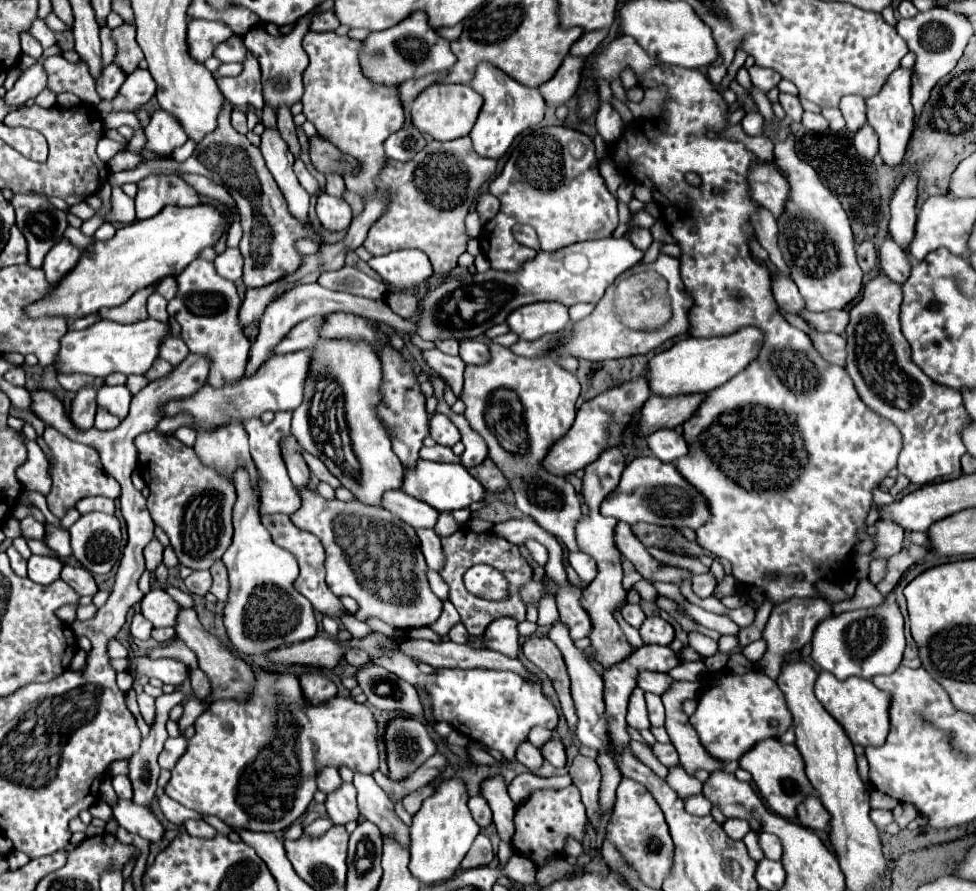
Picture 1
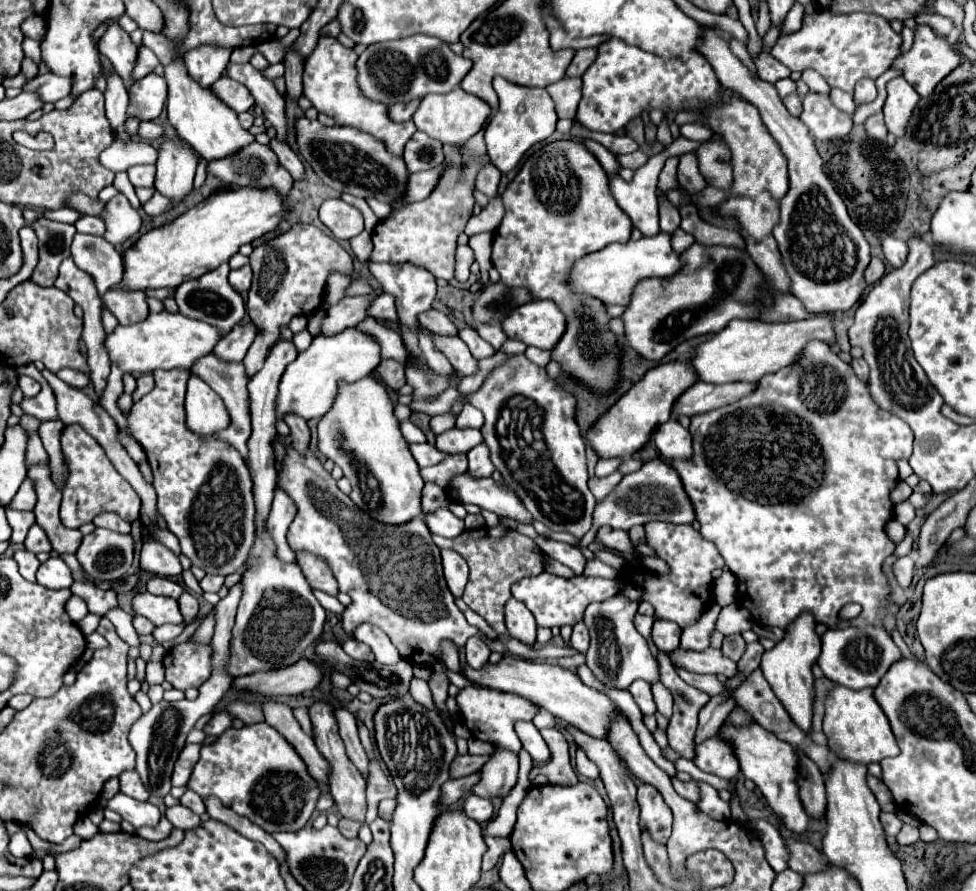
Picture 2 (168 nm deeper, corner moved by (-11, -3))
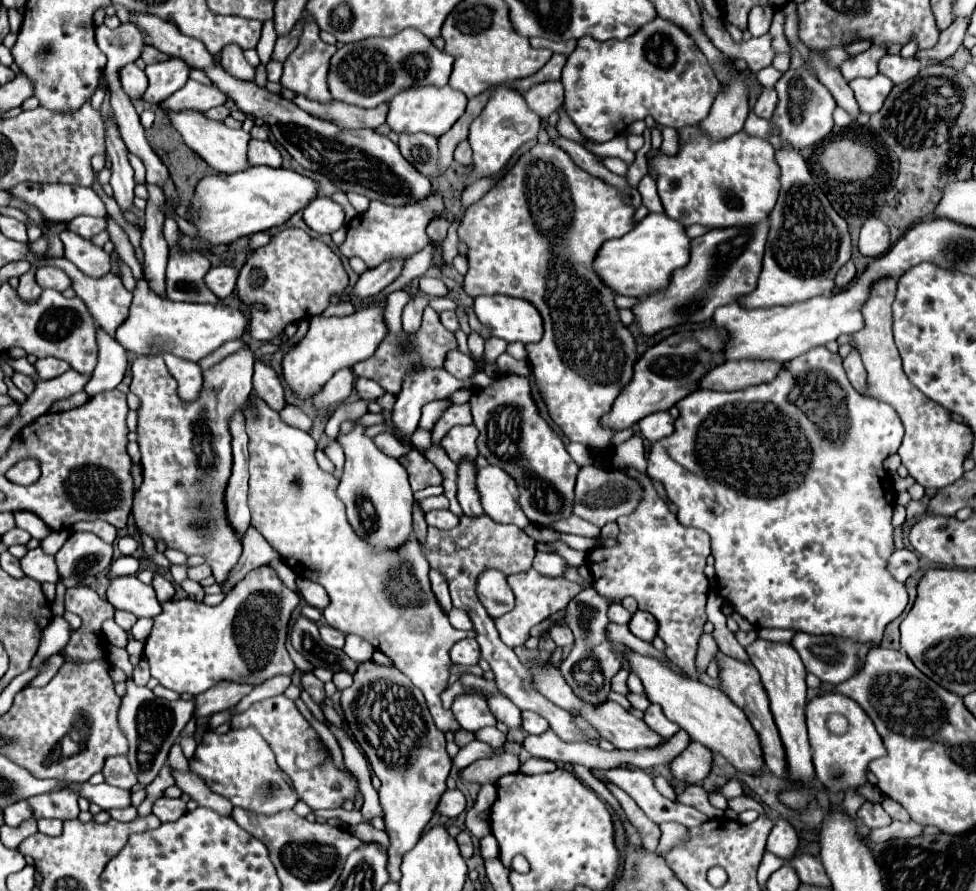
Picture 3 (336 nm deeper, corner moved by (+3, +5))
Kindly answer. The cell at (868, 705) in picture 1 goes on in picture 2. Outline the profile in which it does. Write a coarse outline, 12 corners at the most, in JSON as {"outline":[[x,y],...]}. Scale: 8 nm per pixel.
{"outline":[[874,689],[824,699],[828,749],[858,763],[896,757]]}

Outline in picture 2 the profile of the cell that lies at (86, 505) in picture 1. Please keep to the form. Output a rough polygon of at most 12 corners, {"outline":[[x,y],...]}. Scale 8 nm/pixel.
{"outline":[[110,511],[96,515],[94,525],[130,533],[130,523]]}

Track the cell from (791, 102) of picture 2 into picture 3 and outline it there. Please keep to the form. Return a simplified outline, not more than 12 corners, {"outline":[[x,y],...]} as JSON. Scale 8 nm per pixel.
{"outline":[[764,89],[754,113],[770,119],[778,97],[774,89]]}

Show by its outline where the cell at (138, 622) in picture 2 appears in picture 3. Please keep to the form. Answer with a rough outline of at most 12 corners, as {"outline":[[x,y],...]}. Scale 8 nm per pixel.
{"outline":[[116,611],[116,621],[124,631],[130,631],[136,617],[128,611]]}

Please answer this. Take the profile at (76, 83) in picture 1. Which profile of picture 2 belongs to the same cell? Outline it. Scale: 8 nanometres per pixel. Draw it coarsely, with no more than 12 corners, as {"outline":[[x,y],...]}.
{"outline":[[54,73],[38,75],[24,91],[38,91],[44,103],[70,95],[70,79]]}

